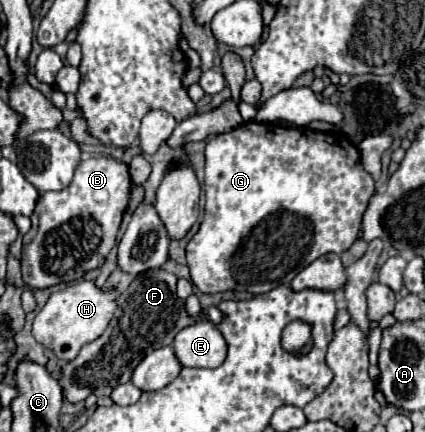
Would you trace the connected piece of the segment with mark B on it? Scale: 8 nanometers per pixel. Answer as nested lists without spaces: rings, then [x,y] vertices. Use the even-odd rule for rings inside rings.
[[[92,157],[78,165],[74,181],[70,187],[56,193],[40,193],[36,201],[36,209],[32,213],[32,229],[24,235],[22,247],[22,279],[30,289],[46,289],[58,283],[70,283],[82,279],[88,271],[102,267],[106,255],[116,243],[116,233],[122,223],[122,215],[128,207],[130,199],[130,173],[128,165],[120,163],[112,157]]]

